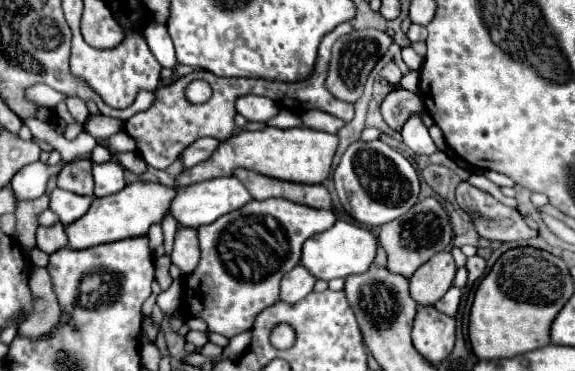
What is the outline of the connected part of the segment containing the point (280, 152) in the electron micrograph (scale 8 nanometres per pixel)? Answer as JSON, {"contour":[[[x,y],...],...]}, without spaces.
{"contour":[[[263,128],[255,132],[241,132],[225,140],[215,156],[197,164],[195,168],[185,168],[177,176],[177,186],[189,186],[211,178],[233,176],[235,168],[247,168],[259,174],[267,174],[271,178],[289,180],[289,182],[305,182],[305,184],[321,184],[329,172],[335,150],[339,146],[339,138],[335,134],[311,130],[311,128]]]}

